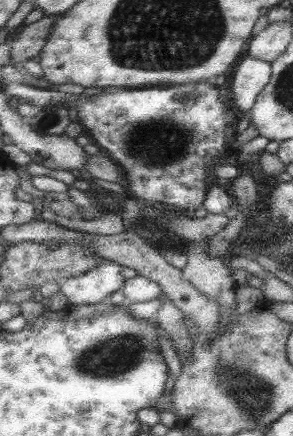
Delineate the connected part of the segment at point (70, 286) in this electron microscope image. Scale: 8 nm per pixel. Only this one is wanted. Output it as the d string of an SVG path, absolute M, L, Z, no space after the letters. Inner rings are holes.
M104 260L96 268L90 268L78 276L65 278L59 283L59 291L67 300L66 307L100 303L117 291L127 278L137 276L134 270Z

